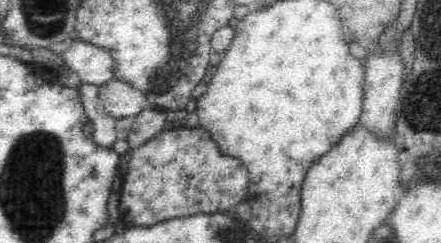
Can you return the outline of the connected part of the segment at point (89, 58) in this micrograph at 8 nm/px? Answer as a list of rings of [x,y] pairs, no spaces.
[[[74,38],[62,56],[64,64],[77,72],[85,85],[99,88],[114,78],[113,55],[96,44]]]

